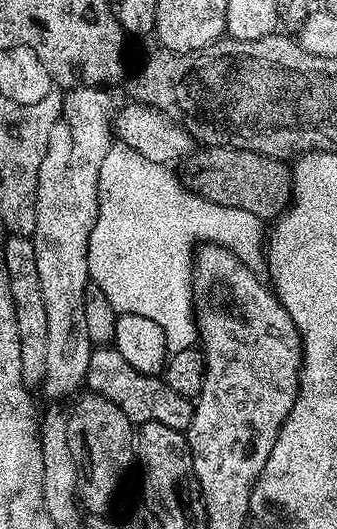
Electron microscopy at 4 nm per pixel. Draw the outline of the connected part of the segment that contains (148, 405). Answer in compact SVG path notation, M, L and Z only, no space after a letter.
M112 345L94 349L87 364L84 385L92 393L103 396L103 400L111 400L111 404L122 410L134 424L142 422L167 424L167 428L185 432L188 431L193 419L194 403L190 399L179 396L179 392L174 392L166 384L164 377L135 372L135 368L131 368L131 364L127 364L127 360L123 360L123 356L119 356L119 352Z

